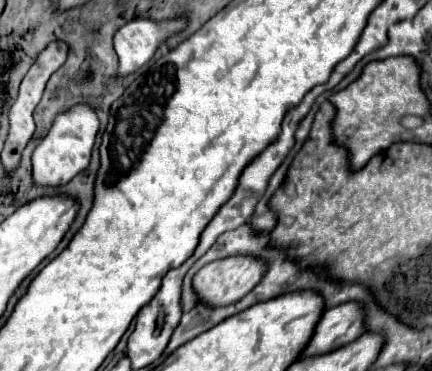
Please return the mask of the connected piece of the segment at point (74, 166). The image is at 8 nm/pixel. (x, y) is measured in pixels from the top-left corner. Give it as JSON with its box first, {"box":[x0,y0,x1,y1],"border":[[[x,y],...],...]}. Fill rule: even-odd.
{"box":[32,102,100,186],"border":[[[84,102],[72,106],[72,110],[66,110],[64,114],[58,114],[50,132],[46,138],[36,146],[32,154],[32,176],[36,184],[42,186],[62,186],[70,182],[76,174],[88,168],[92,158],[92,148],[96,142],[96,134],[100,130],[100,120],[96,116],[96,110]]]}

